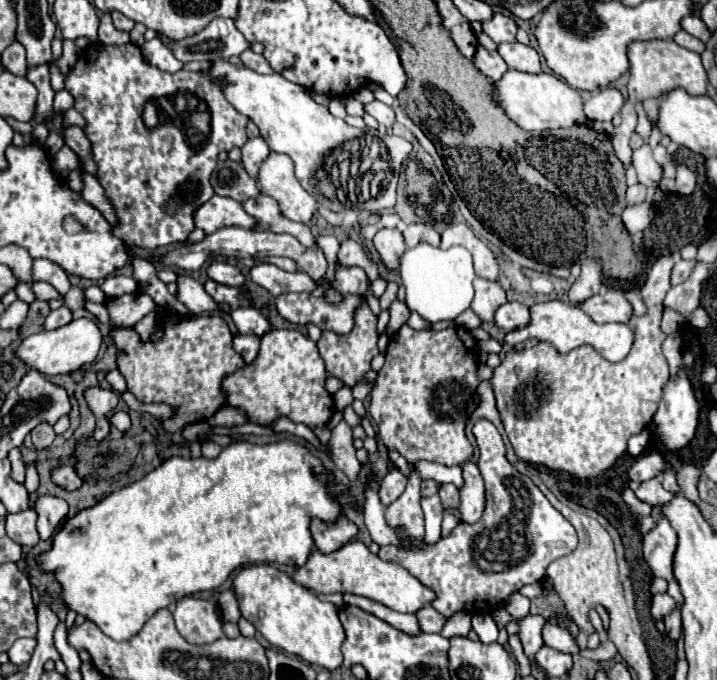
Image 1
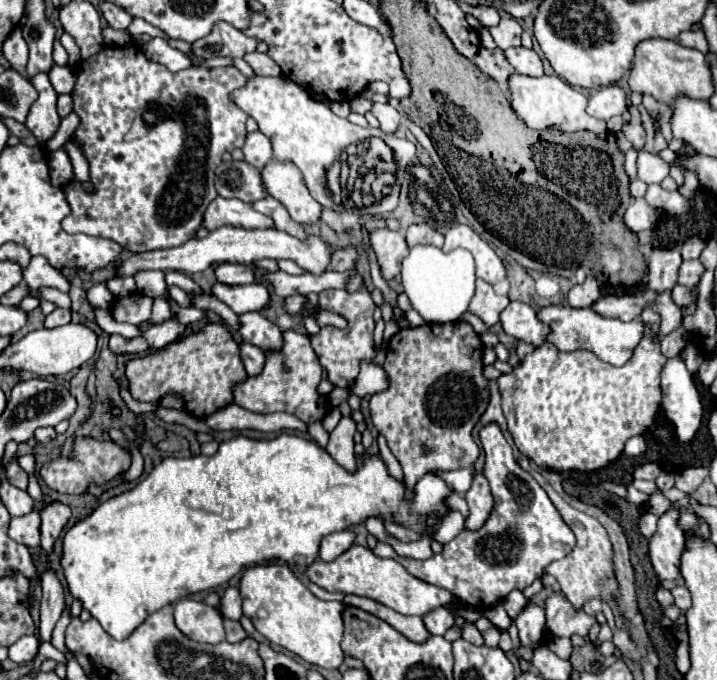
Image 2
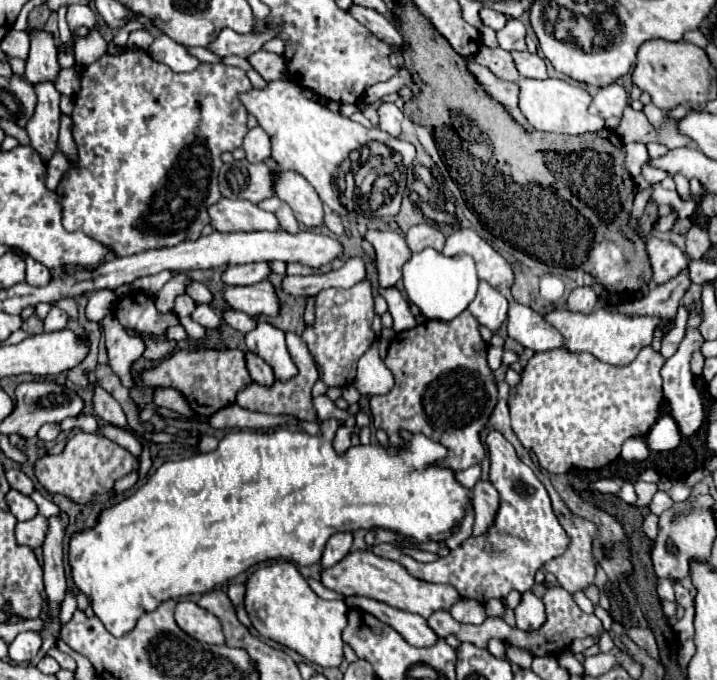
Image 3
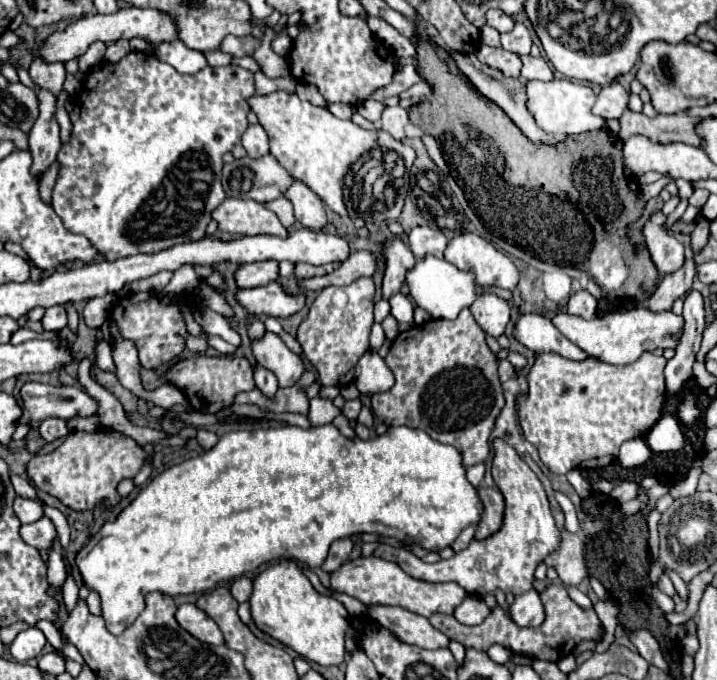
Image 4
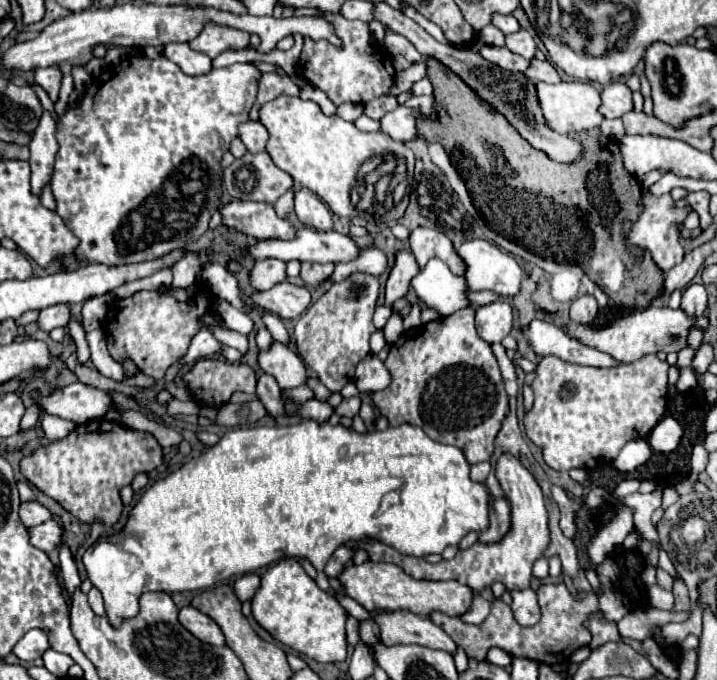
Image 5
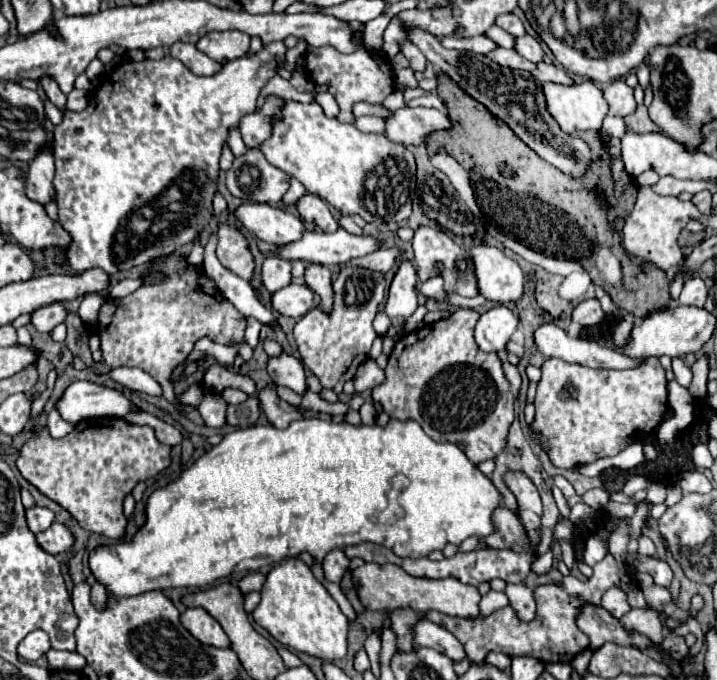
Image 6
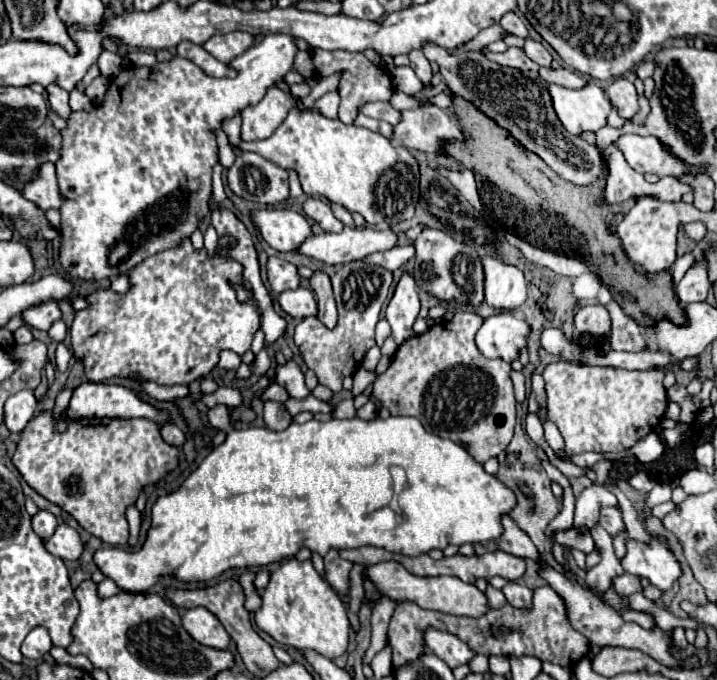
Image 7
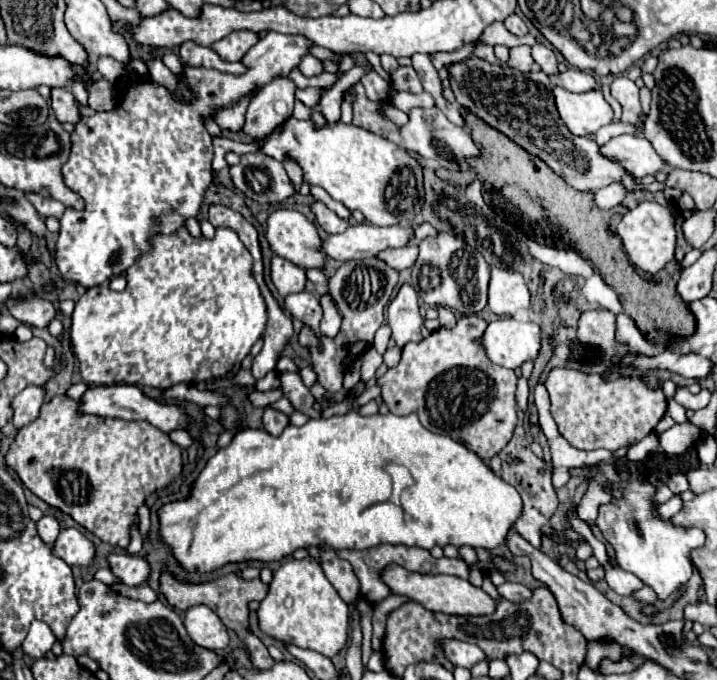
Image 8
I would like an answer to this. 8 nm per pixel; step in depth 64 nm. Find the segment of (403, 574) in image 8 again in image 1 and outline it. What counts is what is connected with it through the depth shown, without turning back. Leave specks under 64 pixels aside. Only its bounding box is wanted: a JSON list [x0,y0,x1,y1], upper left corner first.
[292,540,434,612]

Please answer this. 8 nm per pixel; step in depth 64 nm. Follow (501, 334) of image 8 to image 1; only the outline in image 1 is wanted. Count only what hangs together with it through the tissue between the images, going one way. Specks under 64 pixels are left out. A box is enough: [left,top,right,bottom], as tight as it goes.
[470,278,507,320]

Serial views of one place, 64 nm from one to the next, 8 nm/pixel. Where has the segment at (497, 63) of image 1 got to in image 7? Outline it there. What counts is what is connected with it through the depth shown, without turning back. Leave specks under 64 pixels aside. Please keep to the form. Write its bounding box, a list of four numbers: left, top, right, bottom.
[486,48,538,70]

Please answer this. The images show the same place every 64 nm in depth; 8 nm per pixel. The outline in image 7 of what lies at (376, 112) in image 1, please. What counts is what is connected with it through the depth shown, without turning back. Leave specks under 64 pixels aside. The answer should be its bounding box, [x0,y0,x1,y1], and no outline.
[392,106,464,154]

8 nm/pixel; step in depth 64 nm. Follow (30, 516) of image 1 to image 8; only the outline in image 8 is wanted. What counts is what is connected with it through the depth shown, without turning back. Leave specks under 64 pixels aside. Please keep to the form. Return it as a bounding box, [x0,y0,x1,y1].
[52,528,94,566]

